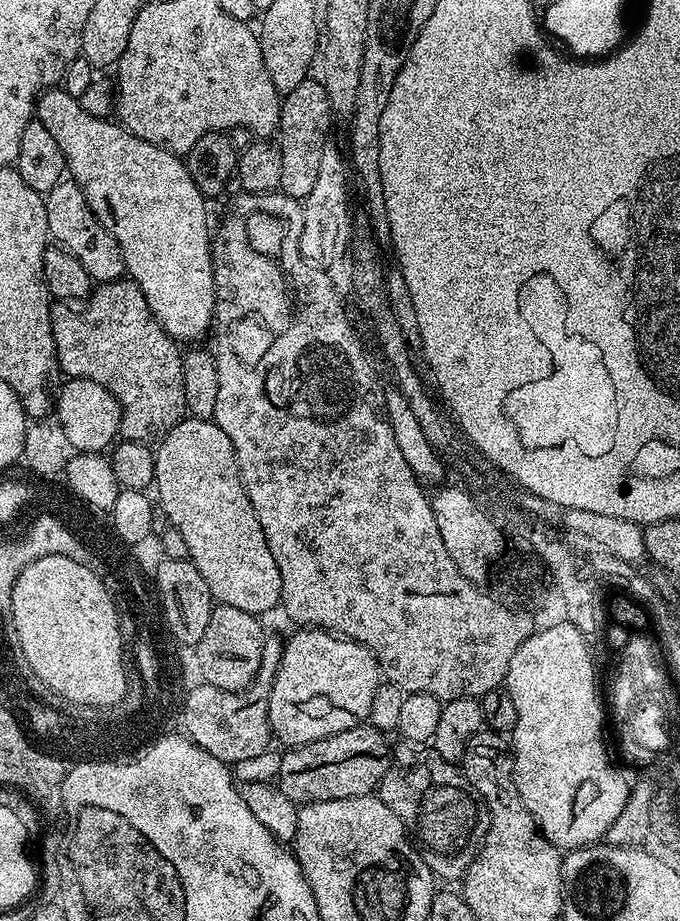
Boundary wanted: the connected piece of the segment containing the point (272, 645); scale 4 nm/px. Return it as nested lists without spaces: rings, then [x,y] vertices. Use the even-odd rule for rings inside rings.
[[[269,635],[264,642],[260,669],[252,683],[240,692],[227,692],[213,684],[198,684],[187,689],[182,707],[182,728],[188,739],[206,750],[224,764],[235,766],[246,758],[258,758],[269,751],[268,740],[273,739],[272,727],[268,724],[268,691],[284,653],[284,640]]]

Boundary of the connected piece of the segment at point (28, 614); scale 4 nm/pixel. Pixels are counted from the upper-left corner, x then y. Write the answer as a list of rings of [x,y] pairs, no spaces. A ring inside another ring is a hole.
[[[43,556],[14,582],[12,591],[12,614],[10,625],[21,643],[26,662],[35,669],[38,676],[56,680],[68,692],[88,696],[88,704],[108,704],[124,692],[124,672],[120,672],[120,635],[116,633],[116,616],[112,616],[112,604],[104,596],[104,587],[96,584],[96,576],[86,571],[82,562],[65,556]]]

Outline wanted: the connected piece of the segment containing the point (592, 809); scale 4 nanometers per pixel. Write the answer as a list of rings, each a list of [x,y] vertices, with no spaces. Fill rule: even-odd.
[[[562,624],[552,626],[549,629],[533,631],[531,636],[514,650],[514,658],[510,658],[510,670],[506,681],[506,691],[510,698],[514,698],[514,708],[518,710],[518,722],[510,733],[510,743],[514,753],[514,775],[516,777],[516,789],[530,814],[536,820],[536,825],[540,827],[544,837],[550,843],[555,844],[561,850],[571,850],[573,848],[585,848],[588,844],[603,841],[608,835],[610,826],[618,814],[622,814],[622,806],[626,806],[626,798],[630,791],[630,780],[627,780],[618,769],[612,765],[612,760],[608,757],[608,748],[604,745],[604,718],[606,722],[606,704],[600,694],[601,686],[593,684],[593,679],[598,675],[598,664],[592,658],[591,650],[586,646],[586,638],[573,625]]]

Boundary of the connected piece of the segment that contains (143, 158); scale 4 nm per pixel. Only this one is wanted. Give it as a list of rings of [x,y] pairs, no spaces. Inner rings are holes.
[[[60,86],[40,93],[36,101],[34,116],[35,119],[42,122],[42,126],[46,126],[46,130],[54,137],[54,142],[58,142],[58,146],[62,146],[67,175],[84,191],[86,202],[90,206],[90,210],[98,218],[98,222],[102,222],[102,226],[106,226],[106,230],[110,230],[110,234],[114,234],[114,242],[118,242],[118,246],[122,250],[122,258],[124,259],[127,275],[142,290],[142,294],[146,298],[154,318],[162,326],[162,330],[166,330],[168,336],[171,336],[173,340],[184,346],[192,346],[197,342],[203,341],[200,339],[207,332],[209,335],[210,329],[214,324],[214,317],[216,315],[216,283],[212,273],[212,245],[210,243],[210,228],[208,232],[208,212],[204,209],[206,198],[198,190],[194,178],[190,178],[190,170],[187,163],[177,153],[168,152],[165,148],[159,148],[157,144],[151,144],[142,138],[138,138],[133,132],[128,131],[127,128],[119,123],[113,122],[111,124],[111,119],[90,114],[83,109],[79,99],[72,97],[70,93]]]

